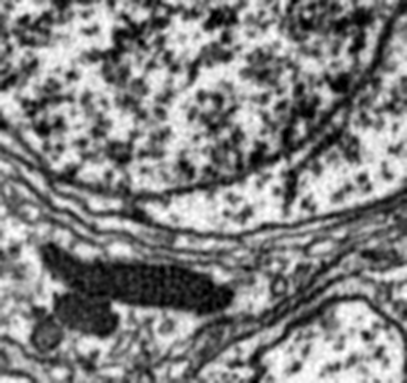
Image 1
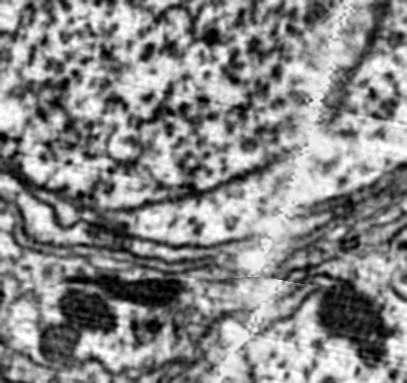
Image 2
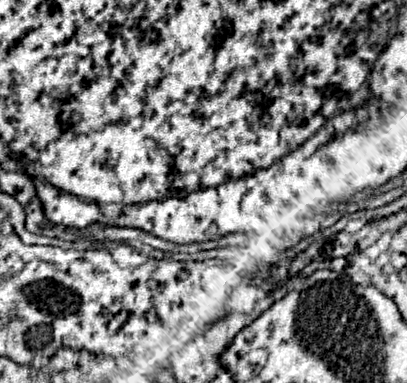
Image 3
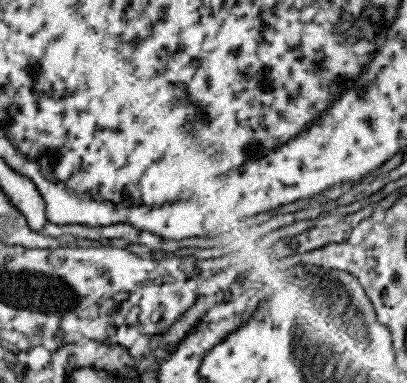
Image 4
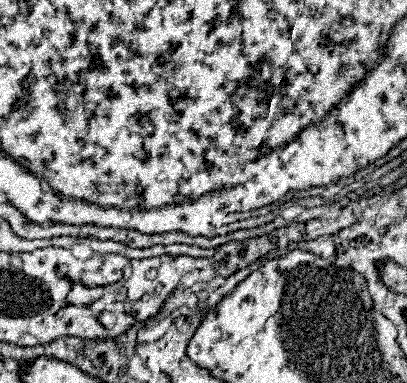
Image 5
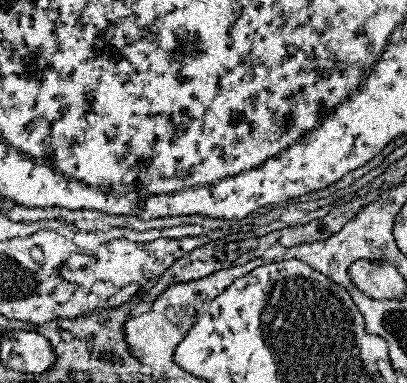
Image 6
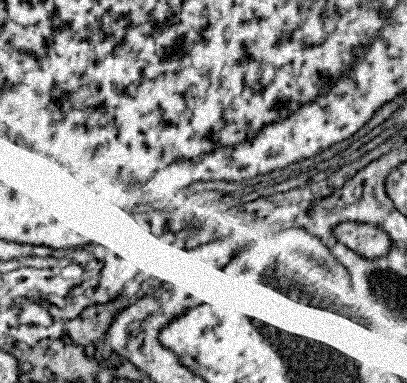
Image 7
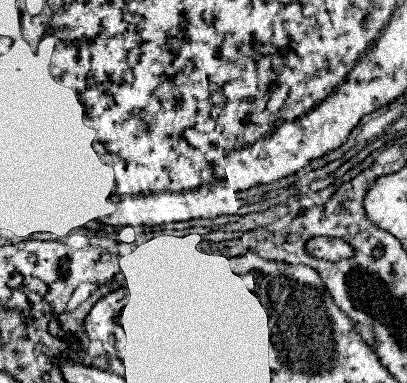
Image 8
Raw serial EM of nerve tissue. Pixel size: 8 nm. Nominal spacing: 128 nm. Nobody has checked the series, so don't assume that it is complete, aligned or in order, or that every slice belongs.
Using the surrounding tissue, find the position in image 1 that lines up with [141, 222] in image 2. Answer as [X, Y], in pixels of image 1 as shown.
[160, 212]

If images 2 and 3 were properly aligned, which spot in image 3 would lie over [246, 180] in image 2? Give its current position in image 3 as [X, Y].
[259, 175]

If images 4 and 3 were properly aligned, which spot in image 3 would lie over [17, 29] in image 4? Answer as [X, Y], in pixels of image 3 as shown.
[4, 28]

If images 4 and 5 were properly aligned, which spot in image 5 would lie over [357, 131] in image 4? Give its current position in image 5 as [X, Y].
[369, 127]

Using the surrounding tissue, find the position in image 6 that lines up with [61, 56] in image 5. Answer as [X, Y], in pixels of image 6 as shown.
[66, 45]

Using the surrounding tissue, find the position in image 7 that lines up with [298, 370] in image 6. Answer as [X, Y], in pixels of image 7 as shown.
[306, 374]

